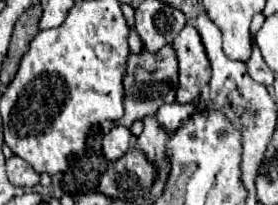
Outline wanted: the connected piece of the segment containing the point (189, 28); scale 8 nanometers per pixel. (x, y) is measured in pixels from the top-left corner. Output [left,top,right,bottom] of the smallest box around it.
[172,23,210,103]

